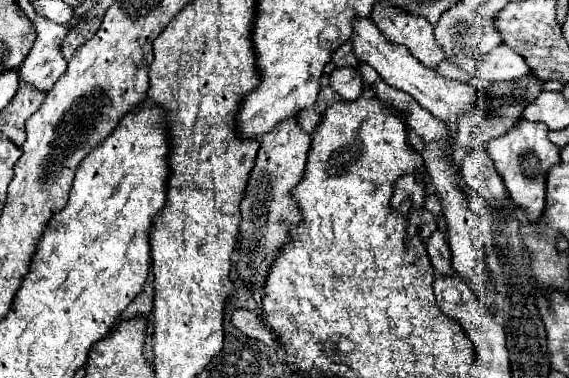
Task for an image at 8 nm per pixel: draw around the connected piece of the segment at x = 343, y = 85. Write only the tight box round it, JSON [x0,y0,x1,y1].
[330,68,364,102]

